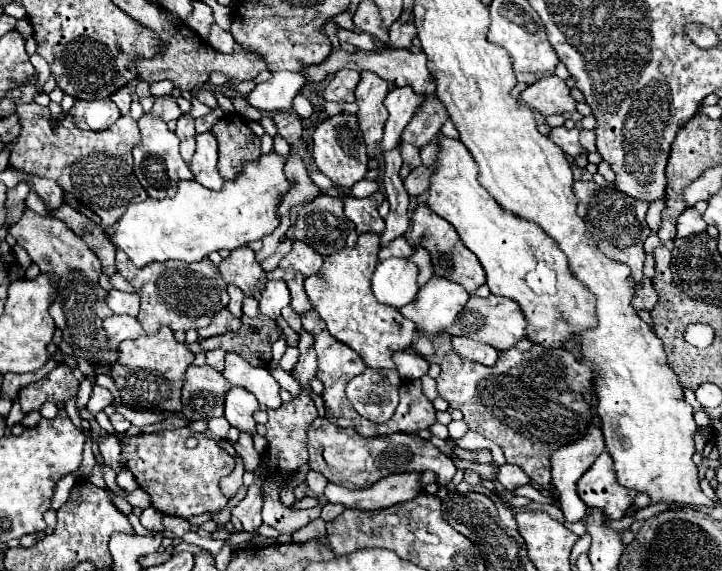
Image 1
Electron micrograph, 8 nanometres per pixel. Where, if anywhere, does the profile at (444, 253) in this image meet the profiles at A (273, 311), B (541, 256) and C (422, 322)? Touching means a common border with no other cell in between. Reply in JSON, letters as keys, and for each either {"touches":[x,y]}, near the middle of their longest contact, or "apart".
{"A":"apart","B":{"touches":[459,237]},"C":{"touches":[454,282]}}

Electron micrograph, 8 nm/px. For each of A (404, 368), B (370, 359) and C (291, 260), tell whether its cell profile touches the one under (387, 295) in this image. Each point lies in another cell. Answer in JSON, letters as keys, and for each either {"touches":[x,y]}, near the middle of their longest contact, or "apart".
{"A":"apart","B":{"touches":[374,293]},"C":"apart"}

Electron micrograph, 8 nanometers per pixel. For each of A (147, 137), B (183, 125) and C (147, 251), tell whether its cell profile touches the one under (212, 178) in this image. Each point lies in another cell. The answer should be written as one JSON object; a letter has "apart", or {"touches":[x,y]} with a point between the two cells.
{"A":{"touches":[191,171]},"B":{"touches":[194,149]},"C":{"touches":[209,188]}}

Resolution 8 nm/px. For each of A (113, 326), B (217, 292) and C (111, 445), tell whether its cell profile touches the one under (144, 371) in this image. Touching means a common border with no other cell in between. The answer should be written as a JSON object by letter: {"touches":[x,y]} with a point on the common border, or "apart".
{"A":{"touches":[129,339]},"B":{"touches":[159,330]},"C":"apart"}

